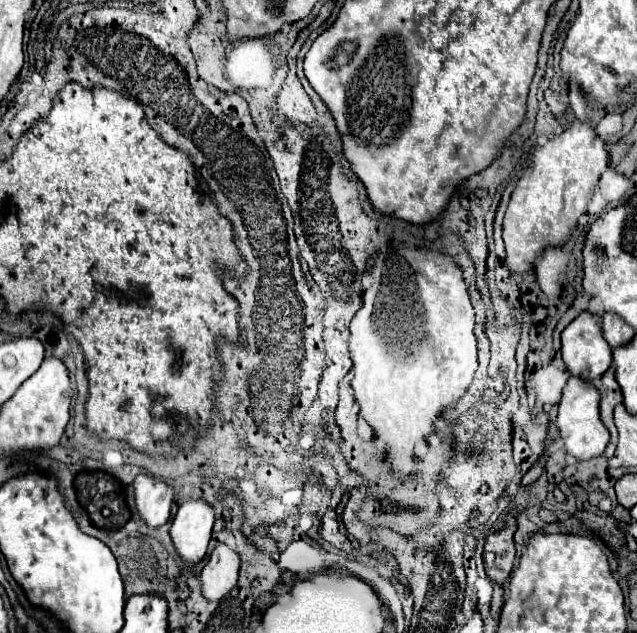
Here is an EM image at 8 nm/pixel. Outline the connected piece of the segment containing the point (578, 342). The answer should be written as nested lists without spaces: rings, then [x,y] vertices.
[[[581,312],[561,334],[561,340],[563,340],[561,354],[563,354],[563,362],[567,364],[567,370],[573,376],[579,376],[589,382],[595,382],[597,378],[601,378],[601,374],[605,374],[605,370],[611,366],[611,360],[613,360],[611,348],[607,346],[607,342],[603,342],[603,330],[599,322],[601,322],[599,314]]]

